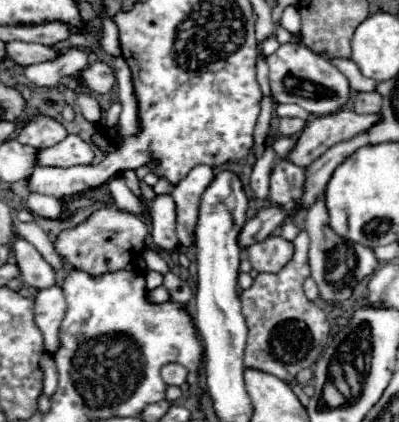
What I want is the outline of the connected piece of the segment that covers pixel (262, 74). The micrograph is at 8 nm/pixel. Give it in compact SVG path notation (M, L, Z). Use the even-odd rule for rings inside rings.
M257 55L257 81L259 82L261 91L264 96L271 96L271 89L268 80L269 69L263 57Z

